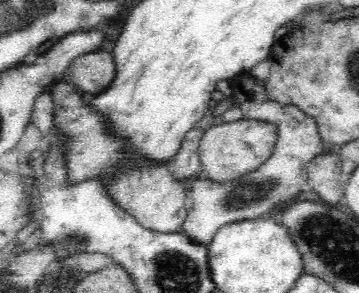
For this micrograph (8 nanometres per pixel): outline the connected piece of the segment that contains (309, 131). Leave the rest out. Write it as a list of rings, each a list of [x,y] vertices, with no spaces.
[[[249,72],[239,74],[231,80],[231,96],[227,98],[231,99],[231,107],[239,107],[243,119],[259,119],[275,126],[277,138],[271,156],[257,170],[243,175],[241,179],[218,183],[199,175],[196,181],[187,185],[186,198],[188,204],[193,205],[193,210],[188,210],[181,230],[185,230],[185,236],[193,242],[205,246],[210,244],[222,226],[255,218],[295,198],[308,180],[307,163],[325,152],[316,121],[295,104],[282,105],[267,98],[264,82],[257,80]]]

